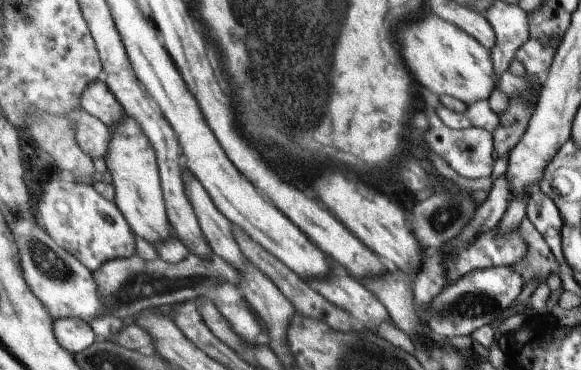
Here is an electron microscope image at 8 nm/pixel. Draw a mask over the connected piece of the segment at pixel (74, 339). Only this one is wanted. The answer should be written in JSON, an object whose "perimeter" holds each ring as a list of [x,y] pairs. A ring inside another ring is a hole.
{"perimeter":[[[59,318],[55,320],[55,331],[63,346],[72,354],[88,350],[99,337],[94,327],[83,318]]]}

